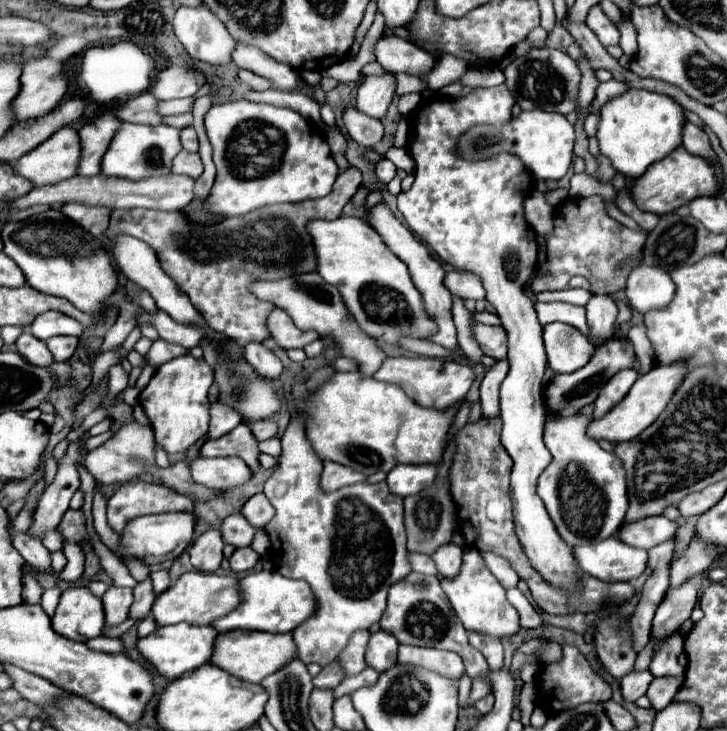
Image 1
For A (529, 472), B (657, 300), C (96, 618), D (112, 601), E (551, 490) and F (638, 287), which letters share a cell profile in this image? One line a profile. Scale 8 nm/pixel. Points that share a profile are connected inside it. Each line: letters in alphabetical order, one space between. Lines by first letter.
A
B F
C
D
E

